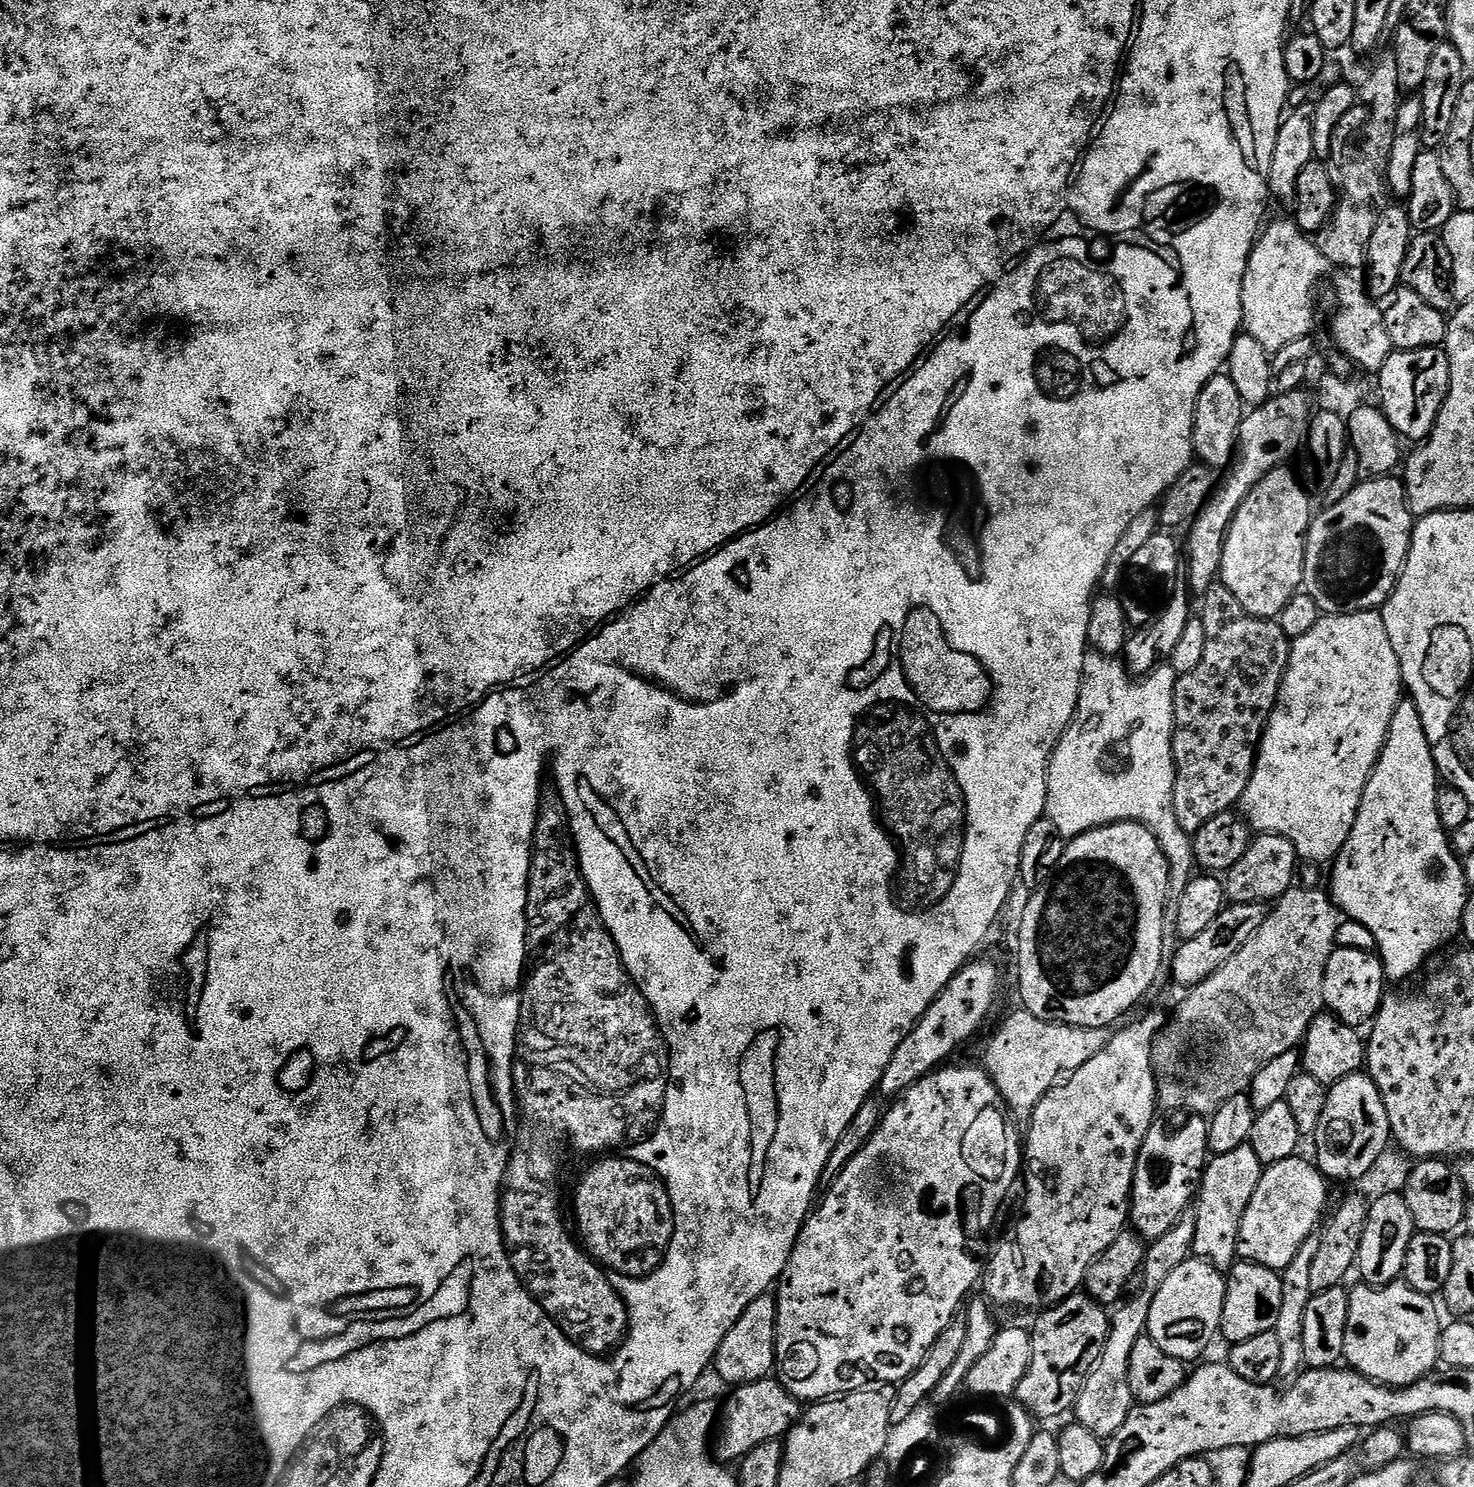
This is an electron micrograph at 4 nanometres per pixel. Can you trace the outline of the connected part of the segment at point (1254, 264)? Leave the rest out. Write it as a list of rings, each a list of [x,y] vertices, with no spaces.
[[[1295,219],[1276,220],[1270,224],[1261,231],[1252,247],[1252,261],[1244,275],[1248,282],[1242,286],[1243,331],[1250,338],[1255,338],[1261,346],[1266,346],[1269,354],[1282,350],[1282,346],[1290,346],[1290,342],[1313,335],[1312,327],[1316,324],[1316,287],[1320,279],[1330,272],[1329,262],[1322,258],[1322,250],[1318,250],[1315,239],[1301,230]]]

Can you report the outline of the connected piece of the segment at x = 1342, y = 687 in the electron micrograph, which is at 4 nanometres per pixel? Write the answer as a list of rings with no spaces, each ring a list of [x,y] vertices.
[[[1379,611],[1341,616],[1321,615],[1320,621],[1308,633],[1297,636],[1291,641],[1288,669],[1276,699],[1276,709],[1268,719],[1264,736],[1260,740],[1260,748],[1256,752],[1256,765],[1252,771],[1252,777],[1238,805],[1239,811],[1248,821],[1248,827],[1260,834],[1286,838],[1296,848],[1297,857],[1301,861],[1313,860],[1316,864],[1326,863],[1325,865],[1335,861],[1342,846],[1346,846],[1346,838],[1350,838],[1350,830],[1358,818],[1358,806],[1362,802],[1362,794],[1366,790],[1368,780],[1372,777],[1372,771],[1378,762],[1384,743],[1388,740],[1390,718],[1394,718],[1394,710],[1400,705],[1401,699],[1402,681],[1398,654],[1394,654],[1394,646],[1390,646],[1390,634],[1386,634],[1386,622],[1383,615]]]

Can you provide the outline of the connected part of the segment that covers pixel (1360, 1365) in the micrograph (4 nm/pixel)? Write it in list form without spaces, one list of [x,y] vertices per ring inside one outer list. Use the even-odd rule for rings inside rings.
[[[1363,1282],[1357,1285],[1356,1289],[1353,1287],[1348,1293],[1350,1318],[1346,1322],[1344,1351],[1347,1367],[1390,1388],[1405,1388],[1407,1384],[1414,1384],[1423,1376],[1429,1375],[1437,1367],[1440,1358],[1442,1319],[1440,1320],[1439,1314],[1436,1313],[1437,1301],[1431,1296],[1423,1296],[1418,1290],[1403,1282],[1388,1284],[1385,1288],[1374,1288]]]

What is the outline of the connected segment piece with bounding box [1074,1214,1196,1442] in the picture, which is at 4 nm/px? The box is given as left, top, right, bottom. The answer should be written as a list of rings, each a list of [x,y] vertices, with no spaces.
[[[1185,1214],[1162,1238],[1151,1241],[1147,1245],[1144,1254],[1144,1267],[1142,1269],[1142,1280],[1143,1276],[1145,1280],[1144,1289],[1133,1300],[1131,1298],[1125,1299],[1111,1313],[1112,1329],[1106,1338],[1106,1350],[1102,1350],[1102,1358],[1097,1362],[1096,1368],[1086,1378],[1086,1382],[1080,1391],[1080,1396],[1076,1399],[1076,1407],[1074,1409],[1075,1423],[1086,1426],[1086,1430],[1090,1430],[1090,1434],[1094,1434],[1100,1440],[1105,1442],[1111,1440],[1114,1434],[1118,1434],[1118,1430],[1122,1430],[1122,1426],[1126,1426],[1126,1418],[1130,1418],[1134,1407],[1132,1391],[1130,1390],[1130,1354],[1134,1351],[1134,1342],[1138,1342],[1138,1338],[1147,1333],[1150,1306],[1152,1305],[1154,1294],[1160,1289],[1160,1284],[1166,1282],[1168,1275],[1174,1270],[1178,1270],[1178,1266],[1182,1266],[1182,1262],[1186,1262],[1193,1255],[1192,1247],[1194,1246],[1195,1230],[1195,1215]]]

